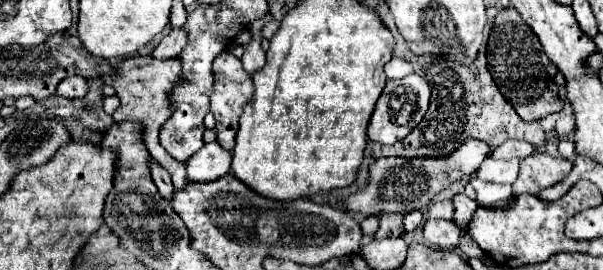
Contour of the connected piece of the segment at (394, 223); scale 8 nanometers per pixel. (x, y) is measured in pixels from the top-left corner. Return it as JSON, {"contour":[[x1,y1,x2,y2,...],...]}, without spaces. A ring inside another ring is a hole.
{"contour":[[382,215,380,227,374,233,374,241,382,241,386,237,400,237,404,233,402,219,404,219,404,215]]}

